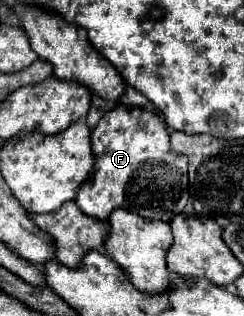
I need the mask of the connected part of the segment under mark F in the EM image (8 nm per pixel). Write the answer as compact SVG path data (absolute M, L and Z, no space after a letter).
M117 104L113 110L105 112L105 116L99 120L97 128L91 134L91 144L97 154L93 176L91 176L91 182L83 184L83 188L79 190L79 194L75 198L75 202L87 216L107 220L115 206L123 206L125 210L135 212L143 218L157 218L157 220L169 222L171 216L181 214L185 210L185 206L189 202L187 156L171 150L167 124L161 114L155 114L155 112L139 108L139 106Z

